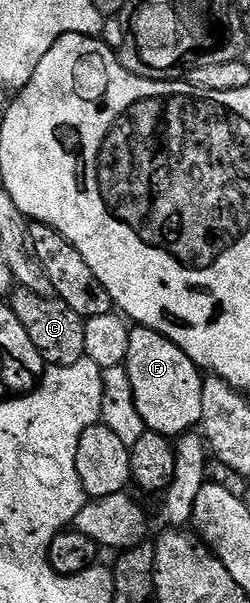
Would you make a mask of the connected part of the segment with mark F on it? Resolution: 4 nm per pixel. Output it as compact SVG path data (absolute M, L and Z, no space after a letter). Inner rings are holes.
M136 326L131 333L125 364L132 383L132 397L146 430L180 437L194 432L203 421L203 381L200 367L176 343L148 327Z

